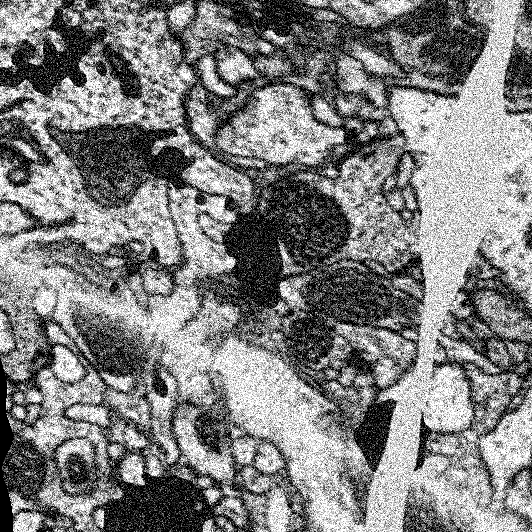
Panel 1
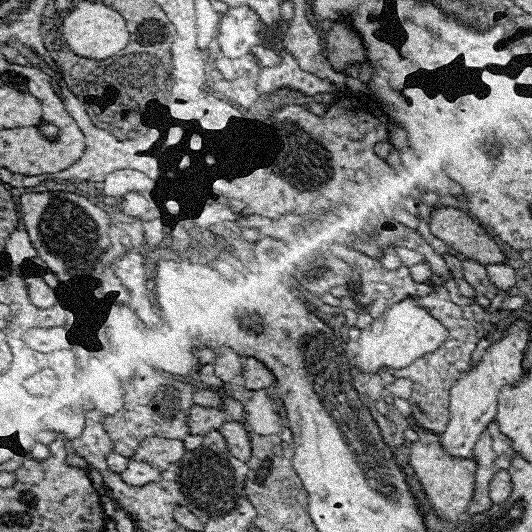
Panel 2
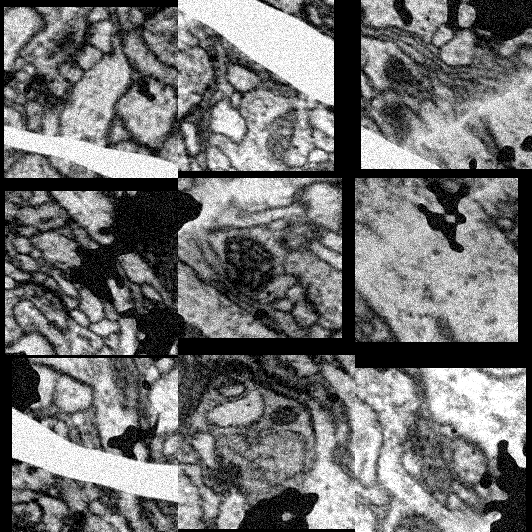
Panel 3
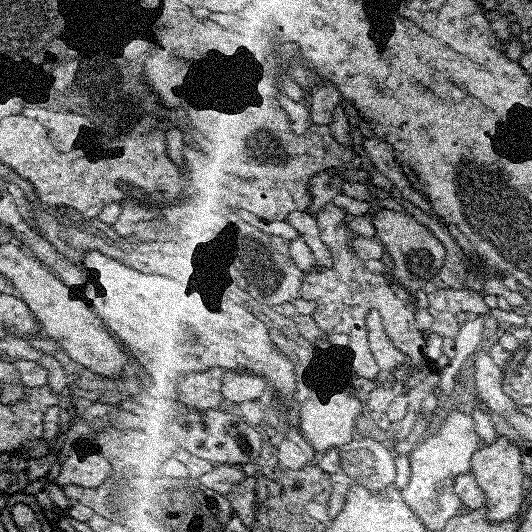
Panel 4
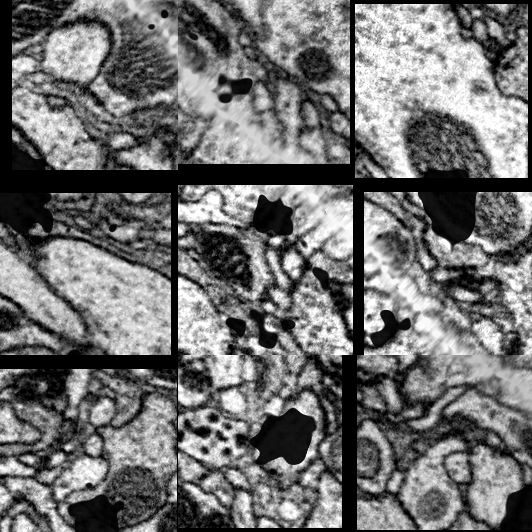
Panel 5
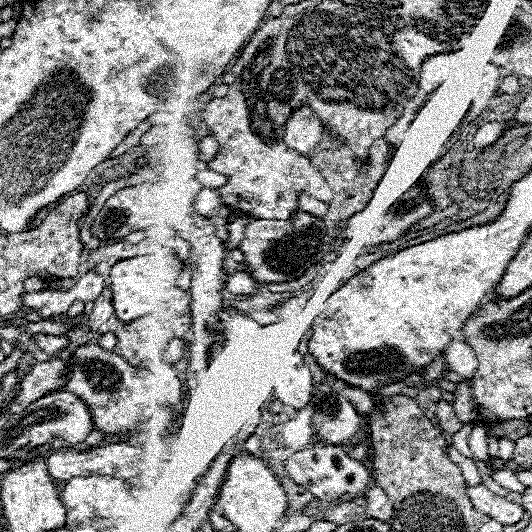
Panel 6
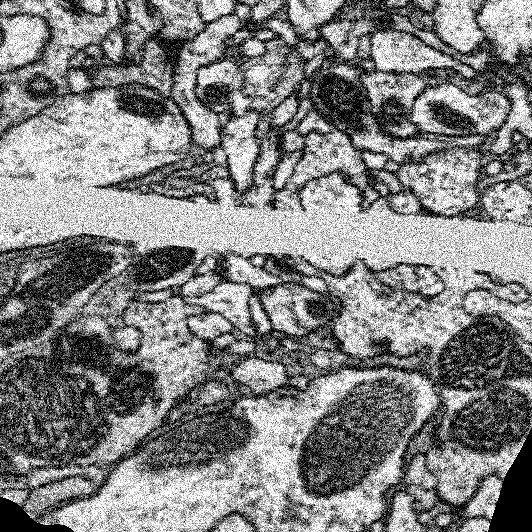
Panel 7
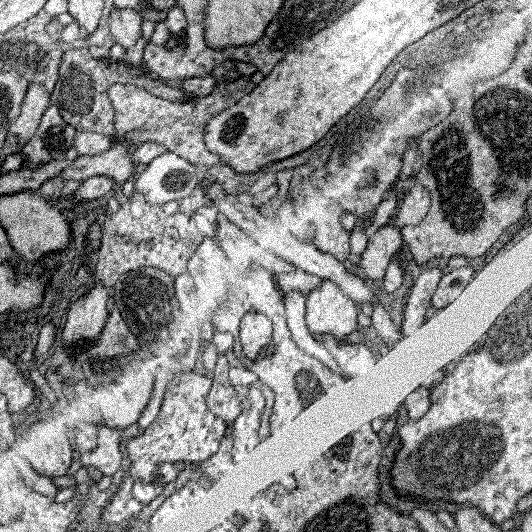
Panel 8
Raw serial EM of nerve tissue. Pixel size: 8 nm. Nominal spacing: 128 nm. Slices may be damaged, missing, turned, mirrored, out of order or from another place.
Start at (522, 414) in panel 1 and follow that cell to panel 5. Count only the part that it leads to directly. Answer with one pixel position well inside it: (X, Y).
(435, 502)

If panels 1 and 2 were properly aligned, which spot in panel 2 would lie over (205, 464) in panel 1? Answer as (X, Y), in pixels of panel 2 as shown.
(187, 381)

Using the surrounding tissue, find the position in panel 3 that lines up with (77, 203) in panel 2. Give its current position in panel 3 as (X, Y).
(405, 57)

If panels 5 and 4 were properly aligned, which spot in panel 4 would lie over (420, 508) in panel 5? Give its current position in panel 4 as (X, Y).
(418, 517)

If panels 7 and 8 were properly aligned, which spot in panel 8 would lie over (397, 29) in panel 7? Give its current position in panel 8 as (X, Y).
(55, 338)

